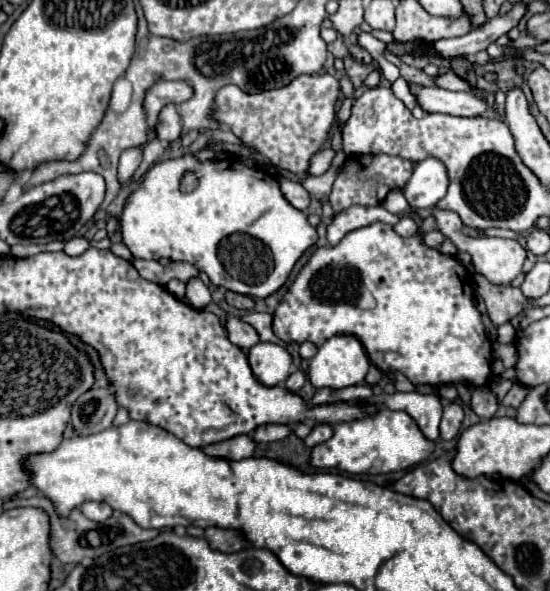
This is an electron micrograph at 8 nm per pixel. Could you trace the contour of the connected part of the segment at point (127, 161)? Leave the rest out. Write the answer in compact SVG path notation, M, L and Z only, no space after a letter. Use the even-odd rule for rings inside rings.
M130 148L120 156L120 164L118 164L118 180L120 180L120 184L126 184L134 176L136 168L140 166L140 160L142 160L140 148Z

